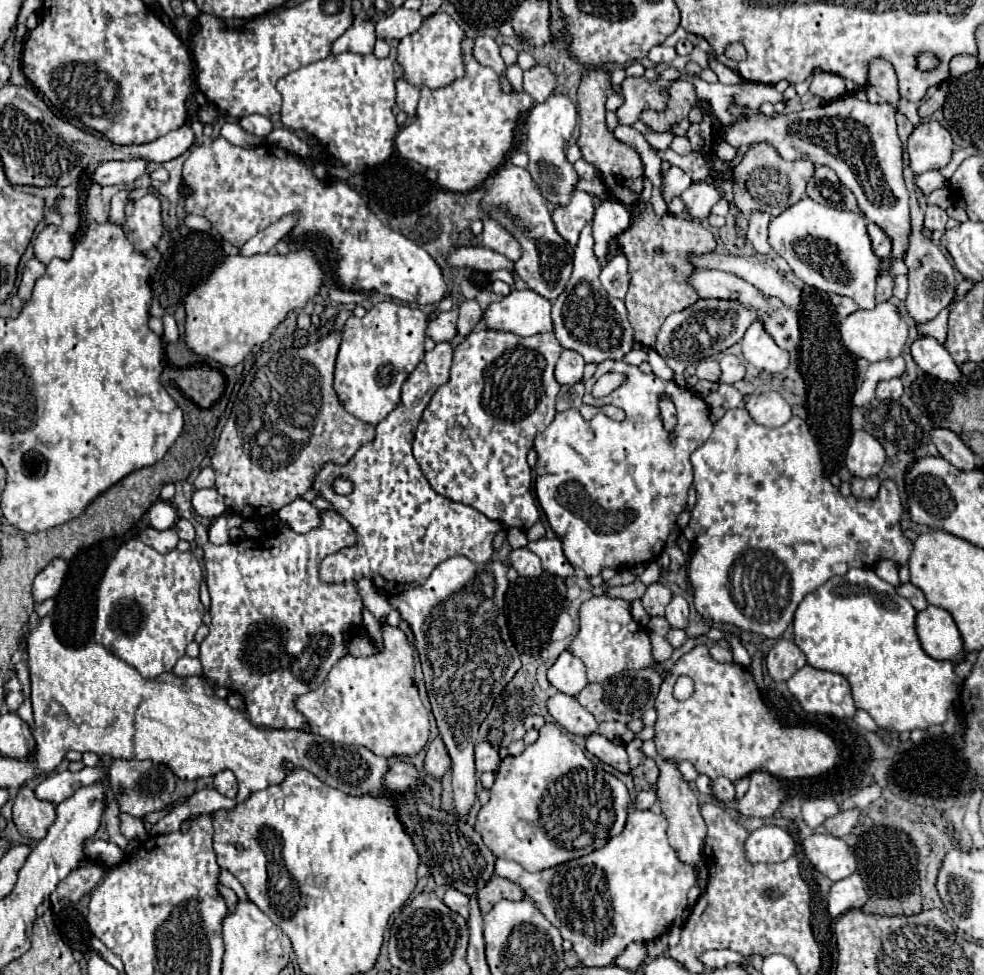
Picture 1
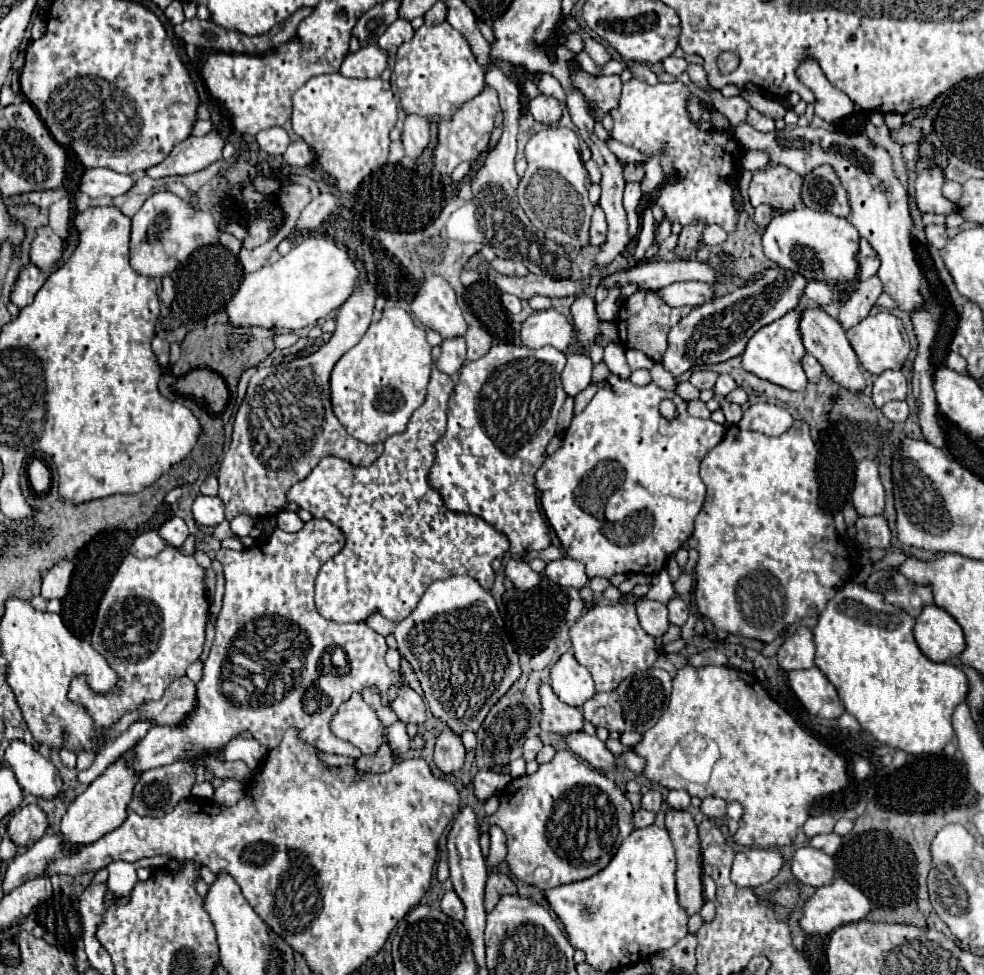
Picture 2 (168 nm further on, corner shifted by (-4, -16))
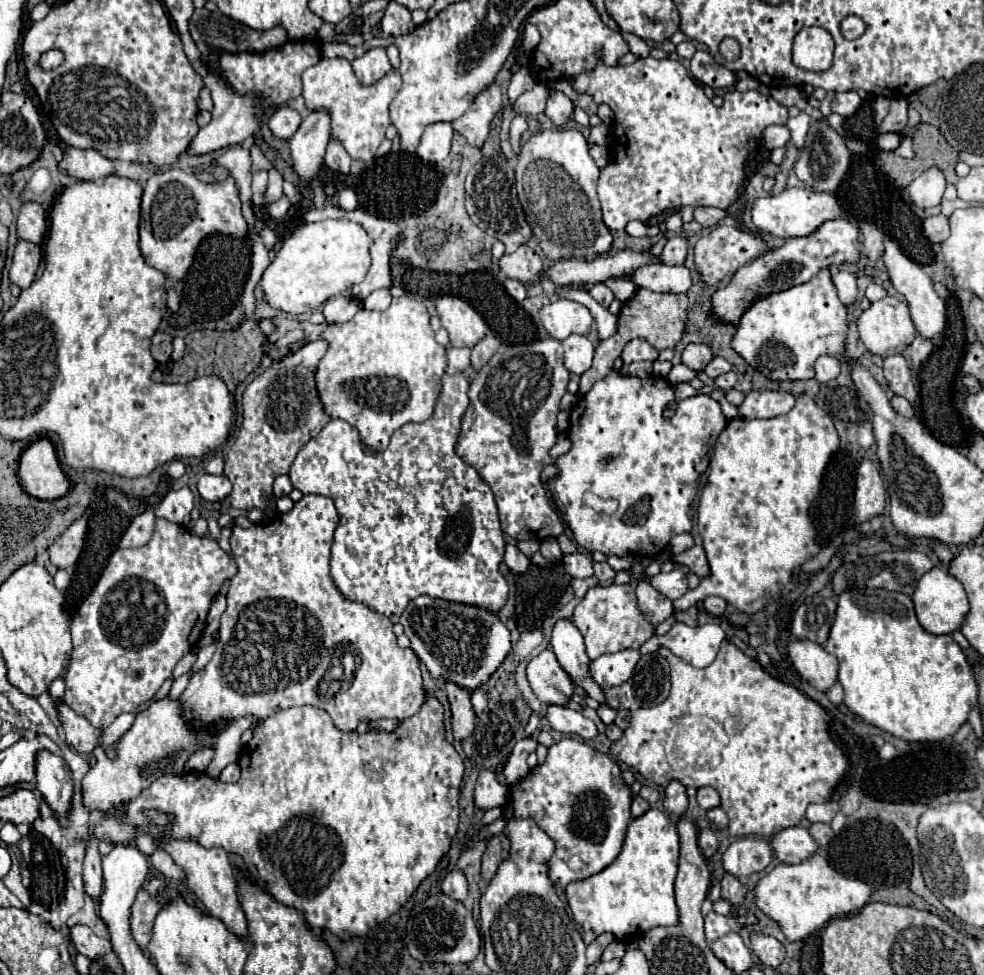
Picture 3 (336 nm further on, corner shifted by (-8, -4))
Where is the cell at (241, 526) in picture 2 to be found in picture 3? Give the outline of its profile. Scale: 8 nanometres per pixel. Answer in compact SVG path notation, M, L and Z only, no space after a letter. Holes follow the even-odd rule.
M288 475L278 476L273 483L273 495L275 498L280 498L281 496L288 496L293 490L293 486Z

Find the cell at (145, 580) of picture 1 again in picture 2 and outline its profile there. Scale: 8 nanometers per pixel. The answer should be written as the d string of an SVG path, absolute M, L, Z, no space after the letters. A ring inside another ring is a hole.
M165 548L165 552L161 552L159 556L145 558L145 560L139 560L133 554L127 554L123 558L119 570L115 572L107 592L99 602L95 628L91 632L91 646L109 662L109 666L121 678L121 694L119 696L93 694L81 678L73 680L69 690L69 698L73 702L83 704L93 716L97 726L107 728L115 724L125 712L137 708L141 702L159 700L165 688L173 680L185 676L185 670L189 668L189 664L193 664L201 656L205 646L205 624L209 614L203 576L205 576L203 568L195 562L195 558L183 556L175 548Z

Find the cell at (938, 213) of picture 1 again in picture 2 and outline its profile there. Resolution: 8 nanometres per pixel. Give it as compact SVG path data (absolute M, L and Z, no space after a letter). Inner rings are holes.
M929 224L925 226L925 236L927 236L927 242L935 248L943 248L947 244L947 230L945 226L937 226L937 224Z

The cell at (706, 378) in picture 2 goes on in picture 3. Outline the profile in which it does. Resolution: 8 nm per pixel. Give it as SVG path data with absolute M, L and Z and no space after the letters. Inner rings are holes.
M687 344L683 348L683 354L681 354L681 360L685 366L689 366L691 370L699 372L705 368L705 364L709 364L709 360L713 358L713 352L709 350L709 346L705 344Z

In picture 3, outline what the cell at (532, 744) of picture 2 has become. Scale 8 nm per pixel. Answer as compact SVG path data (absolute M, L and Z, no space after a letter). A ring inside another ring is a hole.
M531 738L521 740L521 742L513 748L513 752L511 752L511 756L509 756L507 764L505 764L505 770L503 770L509 788L515 786L517 782L521 782L521 780L529 774L527 756L529 756L531 752L535 752L535 748L537 748L537 740L531 740Z

